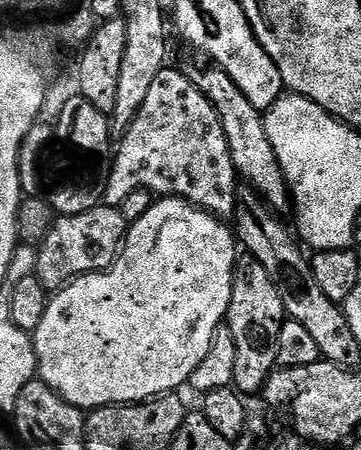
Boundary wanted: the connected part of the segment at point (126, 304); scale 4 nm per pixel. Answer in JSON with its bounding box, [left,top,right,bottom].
[34,196,238,410]

